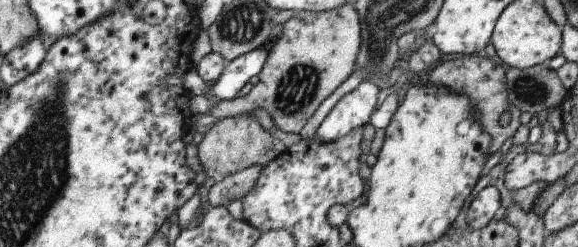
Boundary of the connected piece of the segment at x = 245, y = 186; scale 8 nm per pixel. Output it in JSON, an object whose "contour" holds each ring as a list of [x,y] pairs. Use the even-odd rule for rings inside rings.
{"contour":[[[253,165],[225,175],[220,181],[214,182],[206,197],[209,205],[212,208],[218,206],[226,208],[230,201],[240,200],[254,187],[262,168],[261,165]]]}

